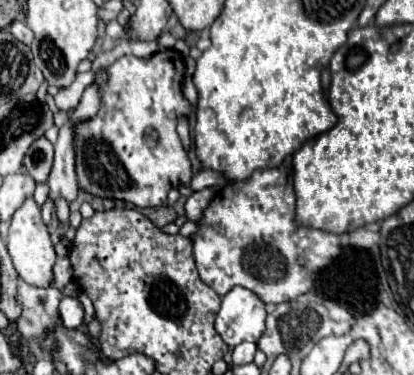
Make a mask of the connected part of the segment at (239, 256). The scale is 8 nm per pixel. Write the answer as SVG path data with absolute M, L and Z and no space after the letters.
M287 158L281 166L271 170L257 170L245 182L229 182L215 194L211 204L203 210L197 222L197 232L191 236L193 258L199 278L211 286L221 298L235 286L243 286L259 296L265 304L281 304L295 300L311 290L315 274L339 256L347 236L295 226L295 192L293 192L293 166Z

